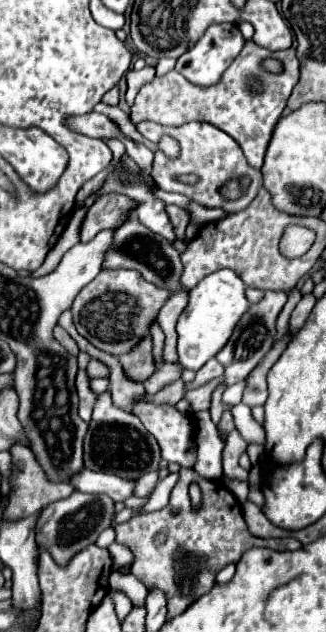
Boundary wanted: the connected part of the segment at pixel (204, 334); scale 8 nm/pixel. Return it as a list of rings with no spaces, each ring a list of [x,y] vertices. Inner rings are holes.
[[[219,269],[207,275],[203,281],[199,281],[191,289],[189,305],[185,307],[177,323],[179,363],[185,369],[199,371],[211,357],[215,357],[223,349],[223,345],[229,341],[235,325],[247,313],[247,309],[249,309],[249,301],[245,297],[245,283],[235,271]]]

